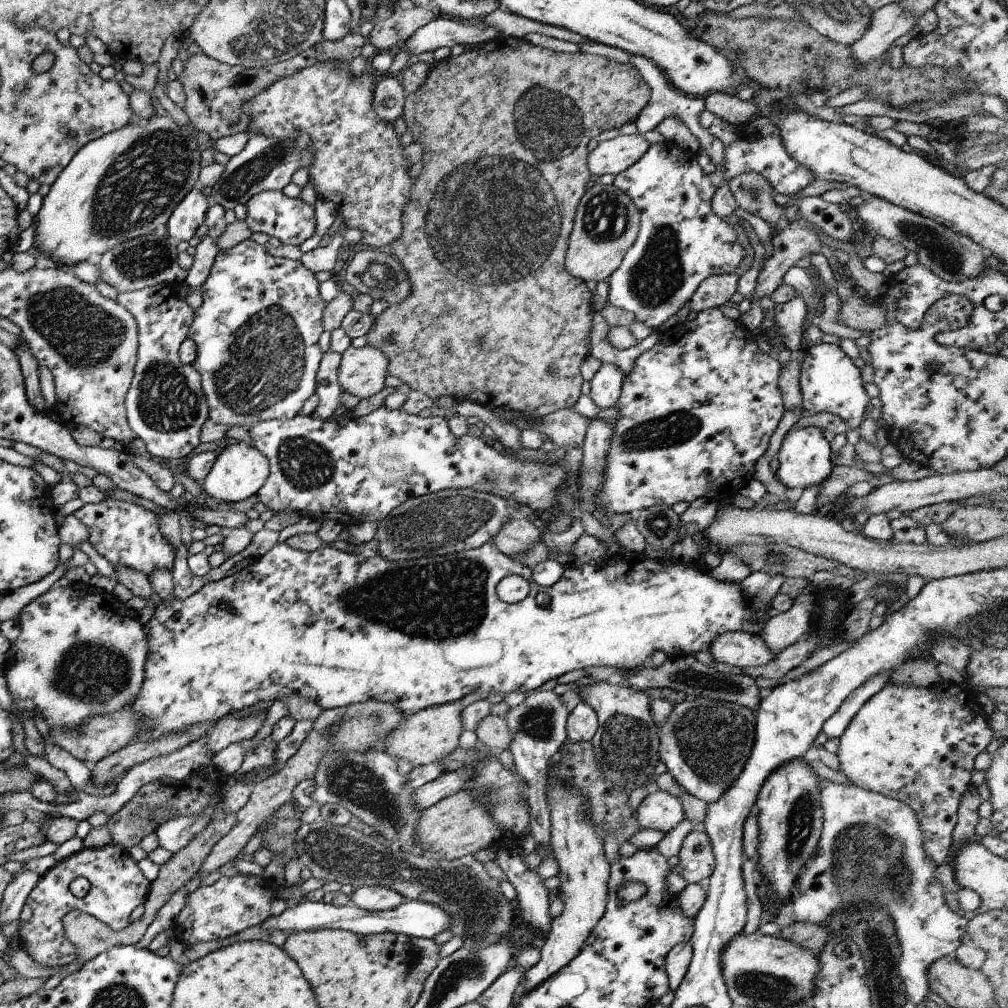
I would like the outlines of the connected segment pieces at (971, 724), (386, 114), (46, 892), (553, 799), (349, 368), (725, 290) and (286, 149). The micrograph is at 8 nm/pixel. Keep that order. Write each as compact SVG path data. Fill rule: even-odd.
M938 682L928 687L907 686L899 684L887 683L879 692L876 692L871 698L868 698L859 710L850 718L849 724L845 727L843 734L838 738L836 755L838 760L838 768L845 774L851 785L874 792L896 801L901 801L914 811L920 831L922 834L922 847L933 863L940 865L951 854L949 848L952 843L952 830L957 822L956 810L963 792L969 786L969 776L971 776L973 768L973 760L975 756L985 750L985 746L994 738L994 734L987 722L987 717L983 714L981 707L976 701L977 692L970 687L962 684Z
M381 75L372 90L373 112L380 121L392 124L402 114L404 98L401 84L395 78Z
M109 843L99 848L83 847L76 853L61 856L51 868L39 877L31 892L29 892L29 896L26 896L25 903L30 906L32 913L29 920L19 921L18 942L22 950L37 964L48 966L48 968L60 965L65 966L65 964L76 960L76 946L73 946L72 942L65 940L62 927L61 919L66 912L72 910L81 911L107 925L107 928L112 931L121 930L121 928L127 928L130 924L129 914L131 914L131 910L138 904L143 904L148 895L149 885L150 882L141 874L137 863L129 857L127 850L120 845ZM77 876L85 877L89 882L89 889L81 898L75 898L67 889L69 882L77 878Z
M552 781L546 789L546 803L550 812L550 847L559 869L556 874L560 882L557 890L563 908L551 919L550 929L538 949L539 960L524 972L523 993L537 988L543 980L563 968L578 953L582 942L603 914L610 864L603 856L601 832L590 822L584 800L576 789L563 785L562 781Z
M349 345L340 355L336 379L342 392L364 399L383 388L388 360L380 350Z
M727 273L713 275L702 280L687 302L690 308L689 315L725 304L735 292L737 279L737 274Z
M251 134L245 146L224 165L218 181L211 187L212 197L207 198L209 206L215 204L226 209L233 209L237 204L244 204L251 196L264 190L280 190L289 184L291 174L299 168L307 168L312 163L314 152L312 144L304 150L295 150L296 138L275 139L272 136Z

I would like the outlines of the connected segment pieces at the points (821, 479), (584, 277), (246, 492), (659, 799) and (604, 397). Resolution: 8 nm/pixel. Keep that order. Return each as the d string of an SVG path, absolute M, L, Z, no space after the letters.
M818 427L790 430L784 436L777 452L779 465L774 473L775 480L781 482L785 488L799 488L799 490L807 488L807 486L819 486L819 484L825 483L831 472L832 464L829 454L831 454L829 443Z
M595 184L595 188L585 190L576 206L572 229L568 238L568 247L564 256L565 270L572 276L584 282L593 280L598 283L606 278L619 266L625 251L633 244L638 231L639 211L633 206L633 201L612 184Z
M238 440L228 441L220 446L207 476L199 483L205 494L216 500L232 503L255 495L268 472L268 460L256 448Z
M654 787L636 807L636 819L643 829L659 829L666 834L683 818L679 799Z
M601 363L589 381L587 395L597 408L614 406L623 384L623 371L614 364Z

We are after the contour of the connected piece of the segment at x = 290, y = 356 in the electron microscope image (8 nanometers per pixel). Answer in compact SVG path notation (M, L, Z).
M250 238L242 240L228 249L222 246L217 251L207 278L199 288L202 303L193 311L187 336L196 346L196 357L190 365L197 374L200 374L200 387L208 404L207 419L217 425L236 425L247 428L263 421L286 421L297 415L303 402L316 389L316 370L322 355L319 345L317 345L317 339L323 331L320 318L325 302L317 291L318 284L313 278L313 273L309 272L301 263L282 257L273 257L267 253L267 246L255 244Z

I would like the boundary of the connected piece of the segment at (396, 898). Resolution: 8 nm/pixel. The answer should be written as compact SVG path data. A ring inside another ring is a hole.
M371 885L356 889L350 896L350 902L360 909L381 912L395 908L402 898L396 890Z

